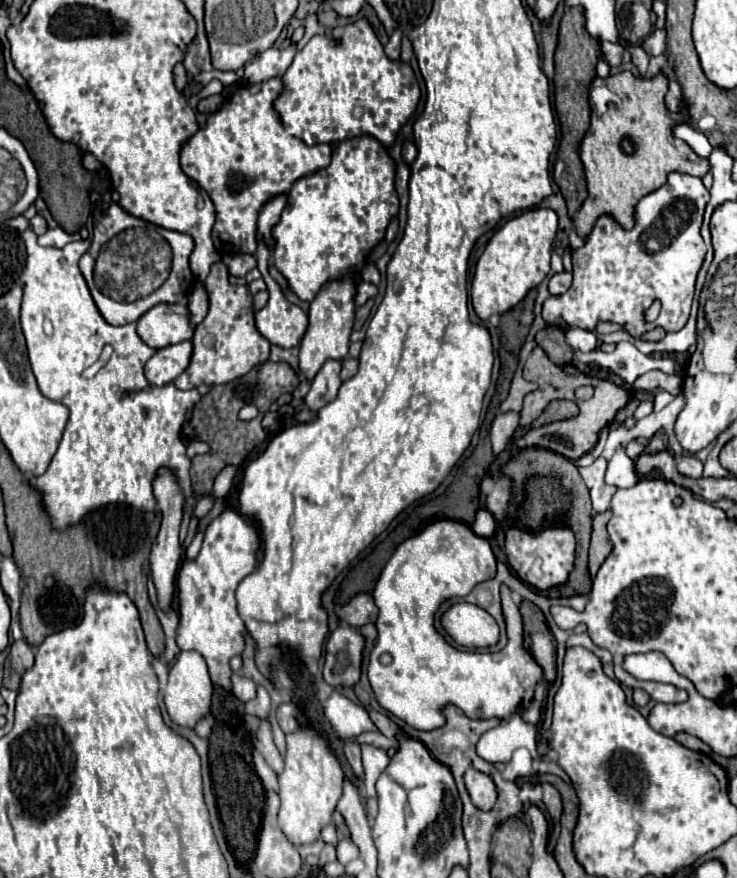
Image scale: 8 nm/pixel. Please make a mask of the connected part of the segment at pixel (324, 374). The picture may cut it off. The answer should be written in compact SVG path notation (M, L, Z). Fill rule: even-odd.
M328 360L320 368L320 372L316 374L316 378L312 380L310 392L306 394L304 402L314 412L318 412L322 406L326 406L332 400L336 400L336 394L338 394L340 386L342 386L342 380L340 380L340 362L338 360Z

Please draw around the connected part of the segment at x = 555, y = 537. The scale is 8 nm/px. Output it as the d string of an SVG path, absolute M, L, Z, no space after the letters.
M512 528L506 532L504 552L508 556L508 564L518 574L520 580L540 590L546 590L566 582L574 564L574 546L576 546L574 534L566 534L566 528L548 528L536 536L532 536L530 532L520 532Z

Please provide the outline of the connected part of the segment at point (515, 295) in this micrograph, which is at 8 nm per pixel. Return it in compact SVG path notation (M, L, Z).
M550 208L526 210L496 230L476 264L476 272L470 283L472 306L482 320L510 310L528 294L532 286L538 286L546 278L550 272L550 254L556 230L558 216Z

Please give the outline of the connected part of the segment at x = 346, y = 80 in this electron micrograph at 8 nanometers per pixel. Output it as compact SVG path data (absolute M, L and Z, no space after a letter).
M360 20L352 26L334 28L324 36L314 36L300 52L296 52L294 62L282 80L284 92L276 100L276 110L288 132L304 140L308 146L318 142L332 144L360 134L372 134L384 146L390 146L420 100L420 86L412 68L402 60L392 62L386 58L382 44L366 20Z

